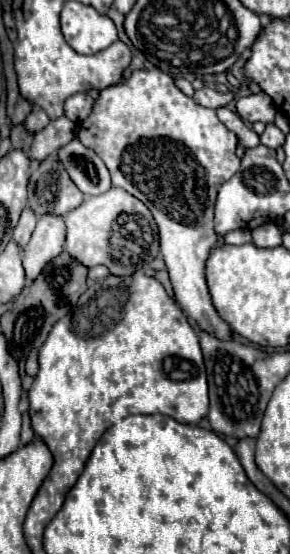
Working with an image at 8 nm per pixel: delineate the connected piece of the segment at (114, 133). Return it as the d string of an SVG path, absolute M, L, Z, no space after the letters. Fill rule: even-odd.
M159 68L137 70L127 82L119 82L101 90L95 110L79 124L77 132L79 140L95 150L105 162L113 186L123 188L139 198L153 214L159 226L161 254L171 276L175 300L181 310L189 318L193 318L203 332L219 340L233 340L229 324L219 318L213 302L209 300L209 290L205 284L205 262L217 242L217 234L213 230L213 208L217 190L239 170L239 158L235 154L235 148L239 144L237 136L227 130L227 126L217 118L217 110L199 106L193 98L185 96L175 86L175 80Z

